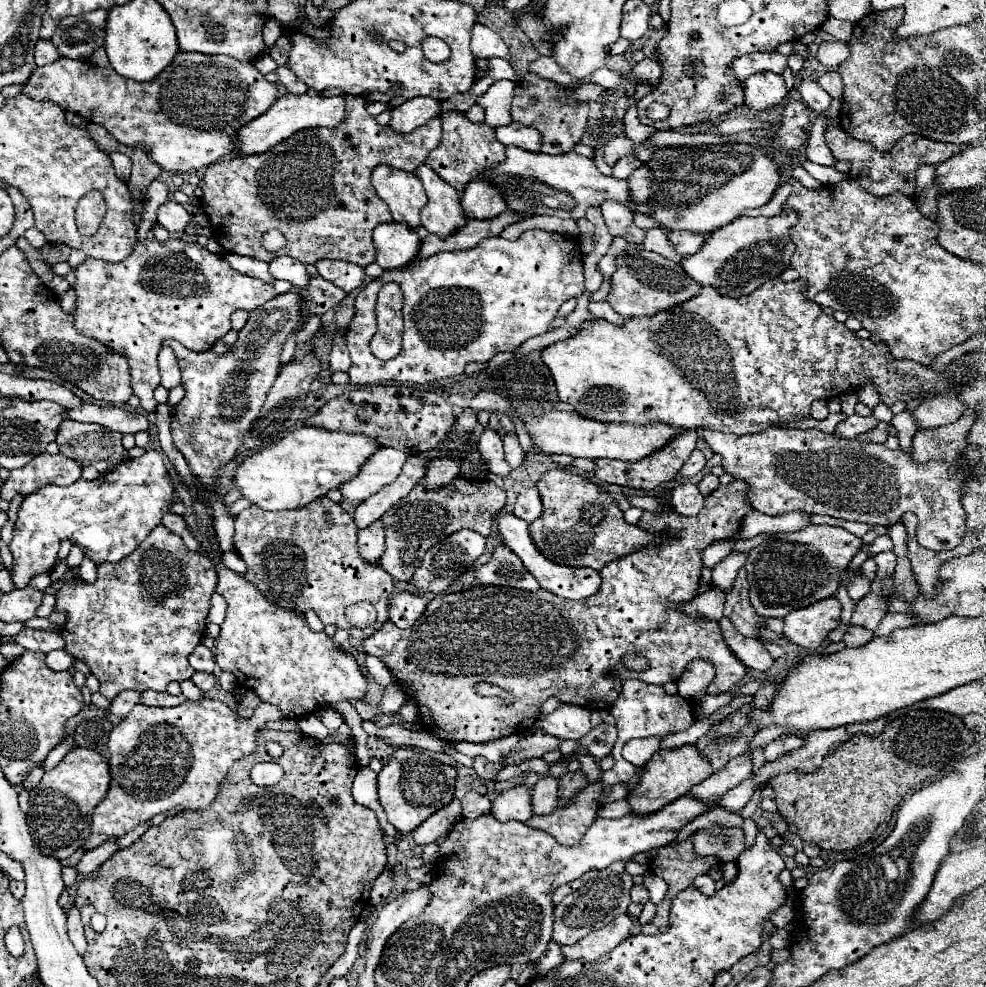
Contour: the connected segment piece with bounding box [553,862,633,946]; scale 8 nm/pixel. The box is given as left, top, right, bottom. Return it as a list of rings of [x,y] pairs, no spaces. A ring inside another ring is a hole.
[[[615,862],[609,868],[601,870],[601,878],[593,878],[585,882],[579,890],[573,894],[565,896],[557,906],[555,906],[555,922],[553,922],[553,940],[557,944],[575,944],[589,932],[607,926],[615,916],[625,914],[627,906],[631,902],[629,890],[633,886],[631,876],[625,872],[625,862]]]

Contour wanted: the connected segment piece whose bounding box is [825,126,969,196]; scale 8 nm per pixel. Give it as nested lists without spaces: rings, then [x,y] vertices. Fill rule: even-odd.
[[[829,128],[825,132],[825,140],[827,146],[831,148],[833,156],[837,160],[849,160],[851,162],[851,178],[859,180],[859,184],[875,196],[887,196],[893,192],[903,192],[907,196],[915,194],[915,174],[919,164],[931,164],[937,166],[943,160],[963,152],[969,144],[947,144],[947,142],[935,142],[935,140],[927,140],[925,136],[919,134],[907,134],[903,138],[897,140],[897,144],[891,148],[891,152],[879,152],[875,148],[871,148],[869,142],[863,140],[855,140],[853,136],[849,136],[843,128]]]

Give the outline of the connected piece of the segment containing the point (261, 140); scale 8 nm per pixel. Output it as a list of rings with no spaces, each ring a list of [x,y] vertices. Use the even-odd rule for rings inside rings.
[[[281,96],[271,110],[261,114],[257,120],[251,120],[245,128],[239,130],[239,148],[235,148],[235,154],[247,156],[247,154],[263,154],[269,148],[277,146],[279,142],[287,140],[299,130],[305,128],[337,128],[345,120],[345,100],[343,96],[333,96],[333,98],[323,98],[323,96]]]

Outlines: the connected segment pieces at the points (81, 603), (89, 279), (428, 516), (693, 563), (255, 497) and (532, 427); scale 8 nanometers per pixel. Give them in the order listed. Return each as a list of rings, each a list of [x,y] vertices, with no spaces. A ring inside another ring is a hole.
[[[159,524],[143,540],[143,544],[131,552],[131,556],[117,564],[101,564],[97,568],[95,584],[85,584],[83,580],[73,578],[67,580],[57,592],[55,608],[67,614],[67,622],[61,632],[67,642],[65,650],[71,656],[87,662],[91,674],[101,682],[99,692],[107,700],[113,700],[119,692],[131,688],[165,692],[169,682],[189,680],[195,672],[187,658],[205,634],[205,618],[211,608],[215,584],[217,572],[211,566],[211,560],[203,554],[191,552],[179,534]]]
[[[185,240],[137,242],[133,252],[117,264],[87,258],[77,266],[75,276],[75,328],[127,356],[133,394],[147,412],[157,410],[153,390],[161,384],[157,354],[165,338],[173,338],[195,352],[211,350],[229,332],[235,310],[253,312],[277,296],[271,284],[239,274],[223,256]]]
[[[455,480],[443,490],[435,492],[427,492],[421,484],[417,484],[405,498],[401,498],[391,510],[381,516],[385,524],[385,552],[379,558],[379,566],[383,566],[385,572],[389,572],[395,580],[409,582],[419,568],[425,552],[461,528],[475,530],[483,536],[491,534],[493,518],[505,506],[505,490],[493,482],[481,482],[473,484],[473,492],[465,492],[463,488],[457,488],[457,484],[459,482]]]
[[[733,480],[731,484],[717,488],[711,496],[707,496],[703,510],[693,518],[677,514],[671,506],[663,514],[645,512],[637,522],[639,528],[655,532],[659,536],[671,532],[677,534],[677,538],[671,542],[649,544],[631,556],[623,556],[607,564],[601,570],[603,582],[599,592],[591,598],[581,600],[579,604],[577,600],[559,598],[543,588],[537,592],[527,592],[507,586],[479,584],[465,592],[435,596],[427,604],[423,616],[407,630],[399,630],[395,624],[391,624],[391,620],[387,620],[371,638],[363,642],[363,650],[385,662],[401,686],[415,686],[415,700],[419,704],[419,714],[425,728],[447,742],[465,740],[483,744],[495,738],[511,736],[517,730],[527,730],[535,724],[541,704],[551,696],[565,704],[577,704],[587,710],[607,710],[607,706],[617,700],[623,680],[639,678],[643,682],[659,686],[677,682],[687,664],[697,658],[705,658],[717,668],[717,676],[709,684],[709,694],[717,696],[731,692],[743,680],[747,668],[731,654],[723,642],[719,624],[693,620],[681,614],[677,608],[683,602],[695,598],[699,592],[703,548],[707,548],[707,544],[713,544],[713,540],[727,540],[727,536],[735,536],[735,532],[739,532],[739,520],[743,520],[743,516],[747,516],[751,510],[751,504],[745,500],[745,492],[747,484]],[[625,654],[641,654],[649,660],[649,666],[645,670],[629,670],[623,662]],[[611,672],[619,672],[619,678],[607,678]],[[477,682],[489,682],[507,692],[513,692],[515,704],[505,706],[499,696],[477,694]]]
[[[301,426],[269,448],[245,458],[237,468],[235,482],[243,496],[263,510],[297,510],[355,478],[379,448],[377,440],[363,434]]]
[[[547,412],[541,418],[523,416],[525,430],[535,442],[537,450],[549,452],[549,454],[569,454],[575,458],[613,458],[613,460],[625,460],[625,462],[637,462],[657,450],[661,450],[665,444],[669,444],[673,438],[683,434],[683,428],[671,428],[663,422],[651,422],[647,426],[637,424],[607,424],[597,422],[585,416],[579,416],[577,412]]]

